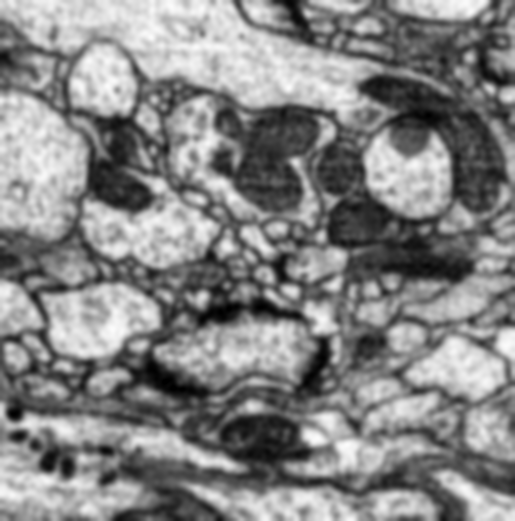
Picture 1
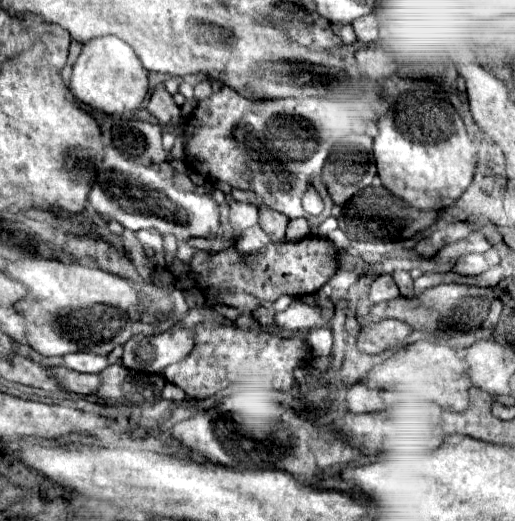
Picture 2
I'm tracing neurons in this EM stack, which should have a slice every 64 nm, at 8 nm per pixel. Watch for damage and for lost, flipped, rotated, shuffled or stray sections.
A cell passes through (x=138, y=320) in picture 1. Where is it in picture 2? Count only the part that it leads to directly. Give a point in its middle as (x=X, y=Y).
(x=71, y=307)

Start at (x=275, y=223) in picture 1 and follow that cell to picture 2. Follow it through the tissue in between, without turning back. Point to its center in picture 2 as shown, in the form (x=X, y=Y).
(x=274, y=223)

